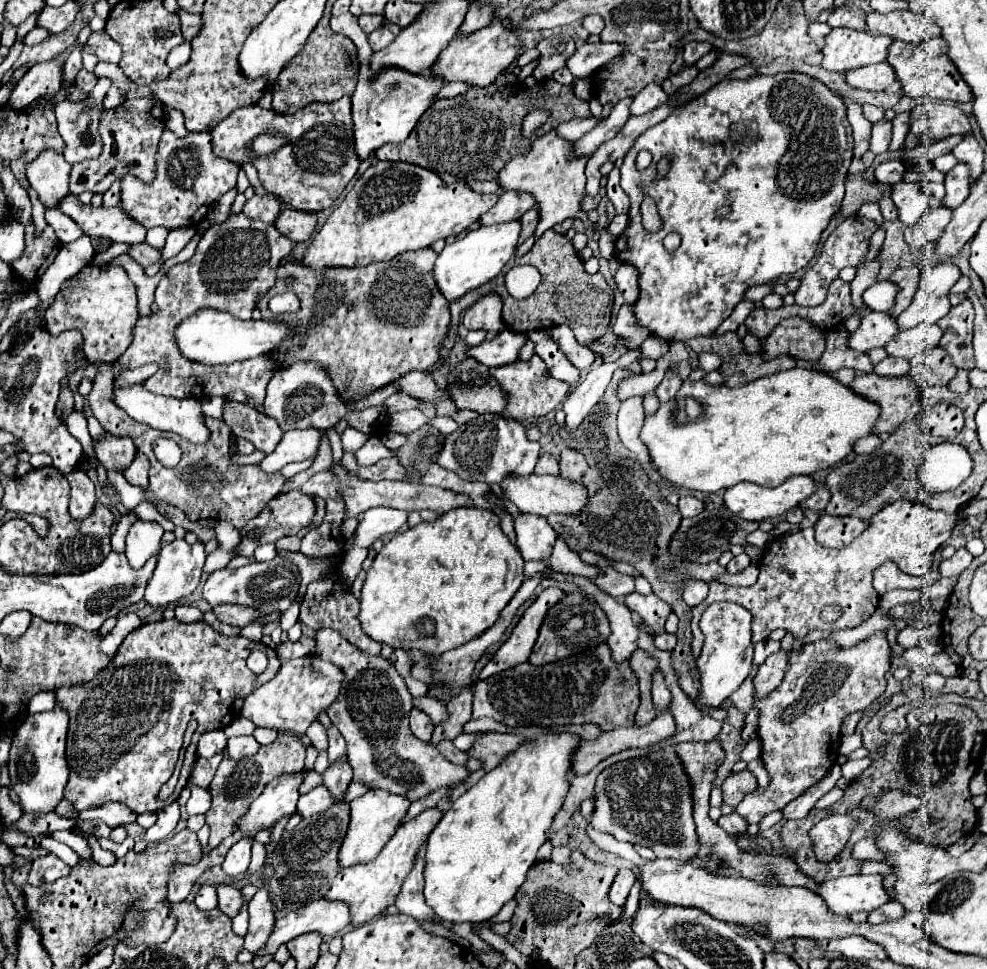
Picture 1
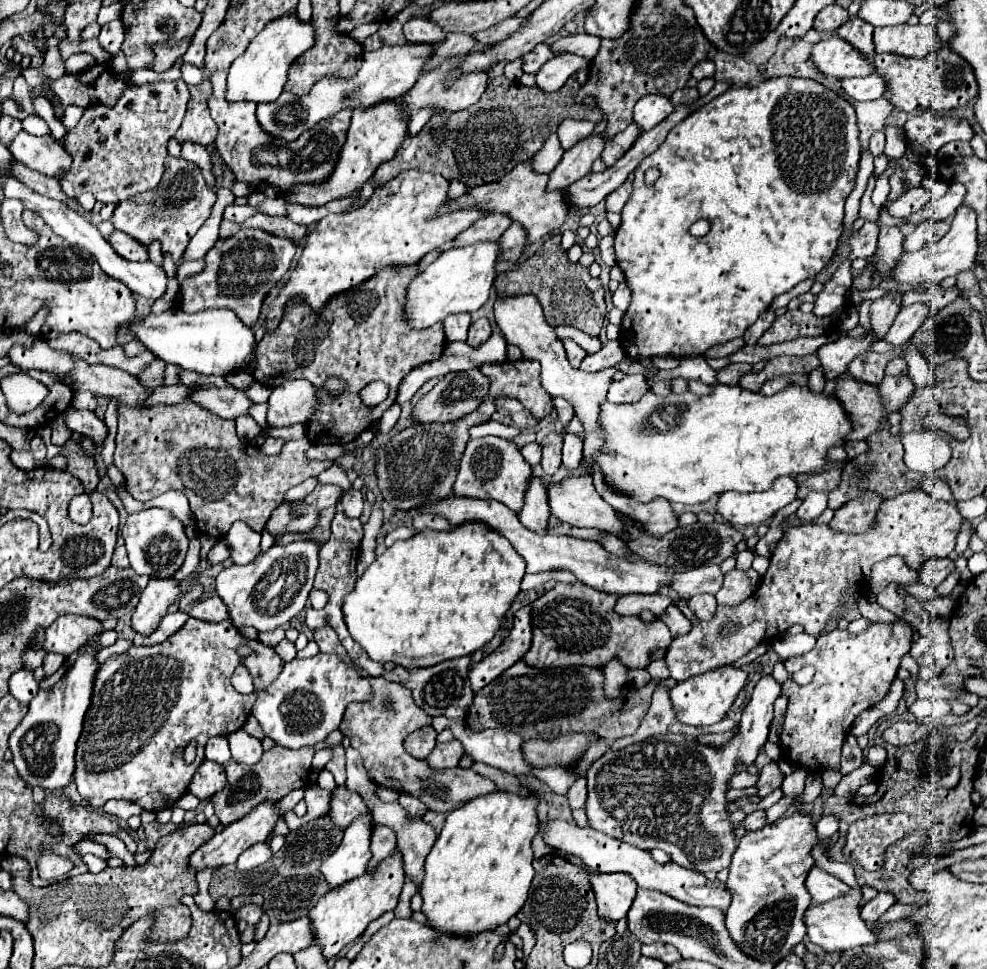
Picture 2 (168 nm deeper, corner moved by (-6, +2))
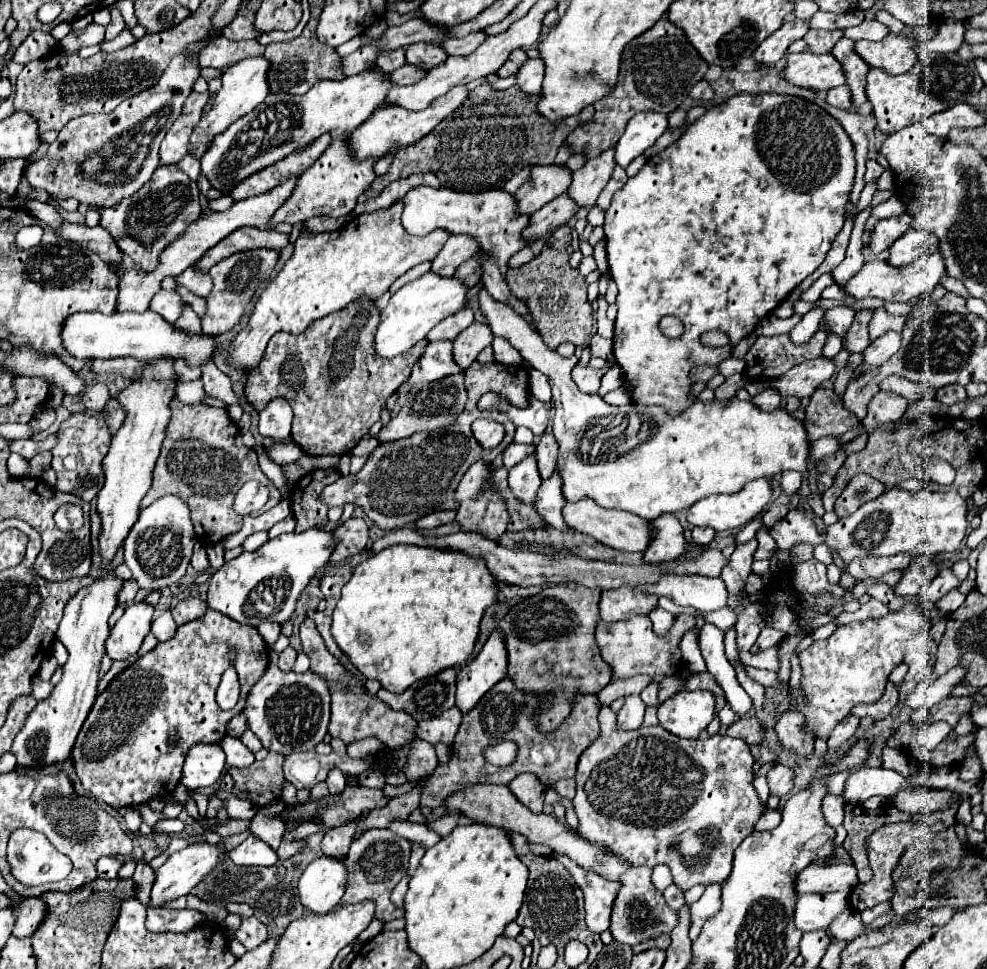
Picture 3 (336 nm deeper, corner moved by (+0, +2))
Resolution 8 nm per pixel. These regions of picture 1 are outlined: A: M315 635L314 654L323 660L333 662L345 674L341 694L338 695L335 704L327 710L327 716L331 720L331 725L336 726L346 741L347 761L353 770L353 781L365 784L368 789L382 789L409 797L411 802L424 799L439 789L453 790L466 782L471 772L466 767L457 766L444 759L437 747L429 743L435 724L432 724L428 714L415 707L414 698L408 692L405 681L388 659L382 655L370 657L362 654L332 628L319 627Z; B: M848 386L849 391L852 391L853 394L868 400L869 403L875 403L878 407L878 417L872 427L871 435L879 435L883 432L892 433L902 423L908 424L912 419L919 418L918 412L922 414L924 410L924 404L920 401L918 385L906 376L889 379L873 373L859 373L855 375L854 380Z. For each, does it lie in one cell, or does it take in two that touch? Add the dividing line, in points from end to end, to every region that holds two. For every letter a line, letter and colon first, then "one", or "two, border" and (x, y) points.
A: two, border (415, 707), (408, 716), (408, 727), (416, 738), (428, 743)
B: one

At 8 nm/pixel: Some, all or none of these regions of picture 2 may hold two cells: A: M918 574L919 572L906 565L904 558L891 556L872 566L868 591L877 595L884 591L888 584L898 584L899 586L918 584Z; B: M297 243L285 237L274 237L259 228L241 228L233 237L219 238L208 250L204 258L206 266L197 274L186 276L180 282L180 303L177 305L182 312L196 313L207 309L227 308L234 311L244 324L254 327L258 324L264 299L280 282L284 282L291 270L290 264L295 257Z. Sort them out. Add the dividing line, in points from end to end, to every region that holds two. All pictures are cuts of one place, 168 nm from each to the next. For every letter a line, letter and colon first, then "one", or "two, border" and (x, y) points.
A: one
B: one

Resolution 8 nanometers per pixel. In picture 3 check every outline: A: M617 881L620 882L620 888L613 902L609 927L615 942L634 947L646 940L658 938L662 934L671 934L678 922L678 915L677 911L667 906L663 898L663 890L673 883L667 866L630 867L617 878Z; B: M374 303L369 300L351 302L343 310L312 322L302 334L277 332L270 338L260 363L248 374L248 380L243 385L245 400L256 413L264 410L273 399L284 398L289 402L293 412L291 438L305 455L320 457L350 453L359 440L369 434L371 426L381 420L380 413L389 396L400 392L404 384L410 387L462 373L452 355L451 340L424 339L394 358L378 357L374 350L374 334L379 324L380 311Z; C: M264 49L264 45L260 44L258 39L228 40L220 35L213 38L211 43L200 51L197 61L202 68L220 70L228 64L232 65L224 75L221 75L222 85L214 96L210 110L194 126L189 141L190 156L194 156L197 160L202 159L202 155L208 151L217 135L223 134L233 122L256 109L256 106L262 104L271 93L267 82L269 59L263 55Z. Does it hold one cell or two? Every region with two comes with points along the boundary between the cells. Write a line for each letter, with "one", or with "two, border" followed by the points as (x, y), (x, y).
A: two, border (653, 867), (650, 875), (651, 882), (662, 892)
B: two, border (428, 340), (423, 351), (411, 366), (410, 373), (405, 381), (406, 383)
C: two, border (262, 55), (257, 54), (244, 57), (232, 65)

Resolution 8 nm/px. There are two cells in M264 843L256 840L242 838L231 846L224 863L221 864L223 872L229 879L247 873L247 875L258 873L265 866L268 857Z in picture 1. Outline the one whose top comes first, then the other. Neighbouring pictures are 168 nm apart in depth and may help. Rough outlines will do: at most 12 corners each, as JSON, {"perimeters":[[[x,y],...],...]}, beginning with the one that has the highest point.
{"perimeters":[[[252,839],[228,850],[221,866],[229,879],[247,873]],[[253,841],[247,875],[258,873],[268,857],[264,843]]]}

